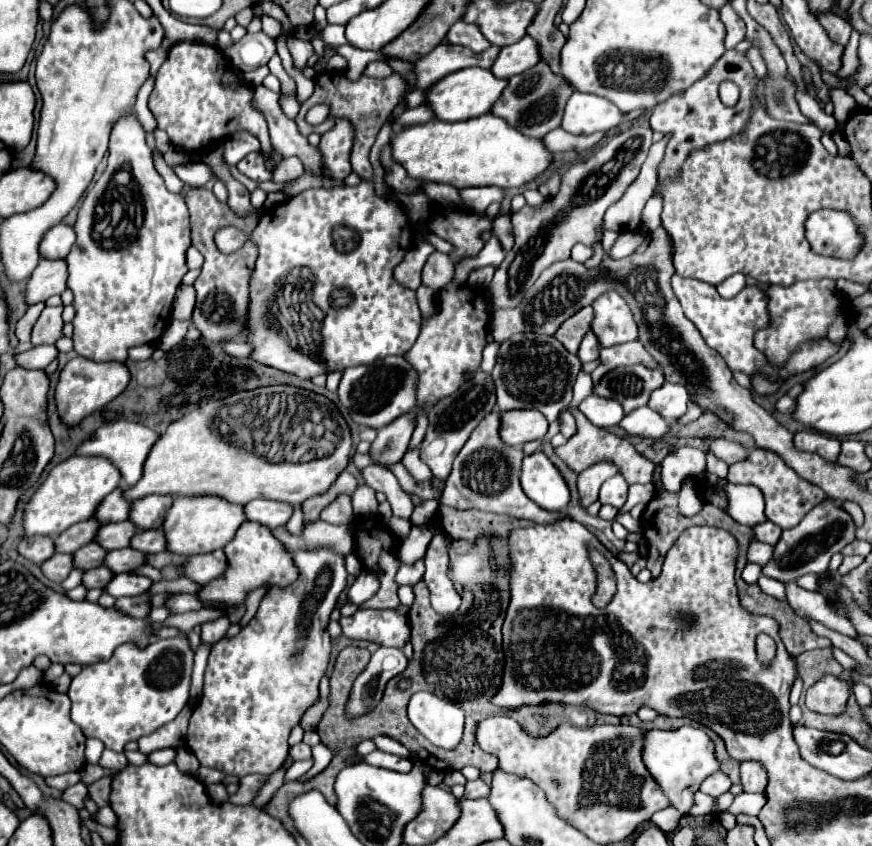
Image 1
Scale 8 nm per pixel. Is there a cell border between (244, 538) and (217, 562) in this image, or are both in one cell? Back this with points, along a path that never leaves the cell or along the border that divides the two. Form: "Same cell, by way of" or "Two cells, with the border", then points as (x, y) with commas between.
Two cells, with the border (203, 584), (211, 583), (211, 581), (219, 579), (219, 577), (222, 577), (225, 574), (225, 571), (229, 568), (229, 560), (225, 555), (224, 548)

